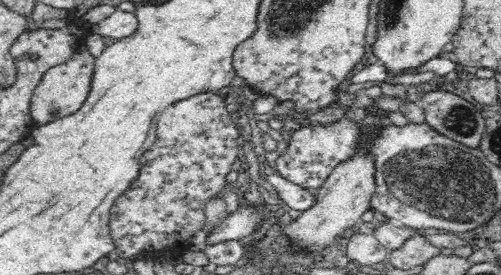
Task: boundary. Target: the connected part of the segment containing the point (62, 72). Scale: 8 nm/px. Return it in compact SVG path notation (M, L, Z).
M83 43L74 51L70 61L64 65L47 69L42 73L42 77L40 77L40 81L31 95L30 105L28 105L28 116L30 116L34 127L62 119L62 117L66 117L82 107L86 101L87 93L90 91L94 61L95 57L89 51L89 47Z

